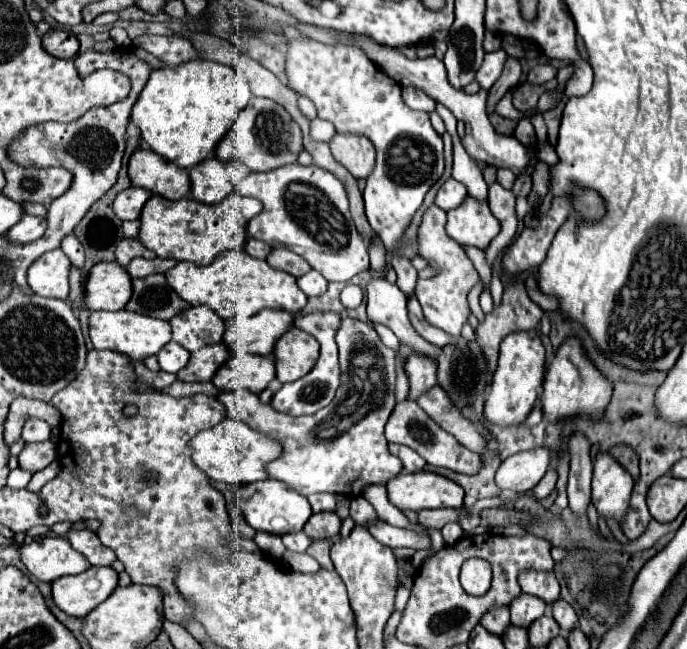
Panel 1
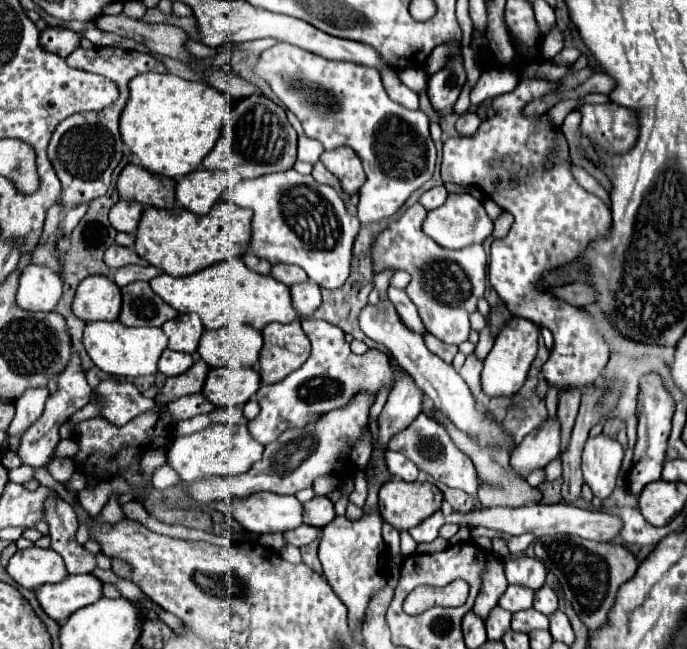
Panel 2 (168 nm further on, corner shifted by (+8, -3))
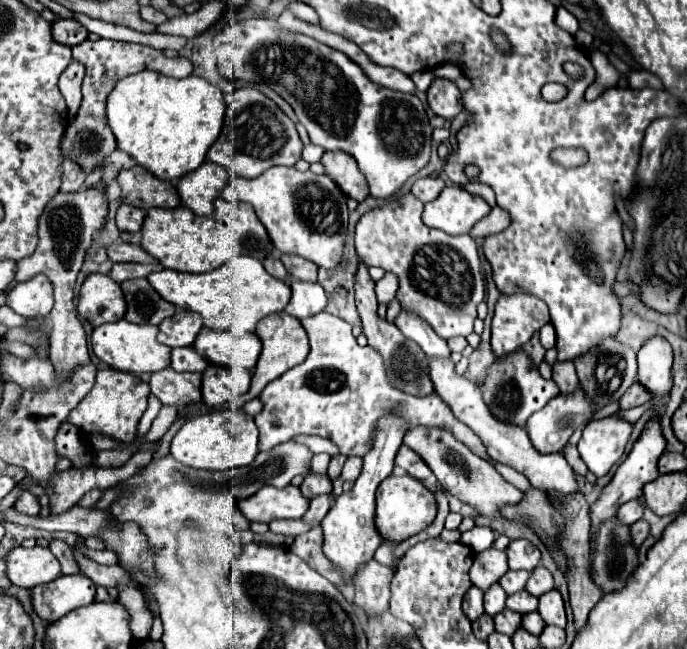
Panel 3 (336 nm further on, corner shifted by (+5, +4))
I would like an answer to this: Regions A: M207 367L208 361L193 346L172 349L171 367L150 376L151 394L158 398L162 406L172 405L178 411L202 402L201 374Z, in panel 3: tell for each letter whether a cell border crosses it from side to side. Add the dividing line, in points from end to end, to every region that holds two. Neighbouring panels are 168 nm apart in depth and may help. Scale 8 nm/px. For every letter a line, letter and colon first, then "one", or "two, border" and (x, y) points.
A: two, border (171, 368), (179, 371), (198, 372), (200, 374)

